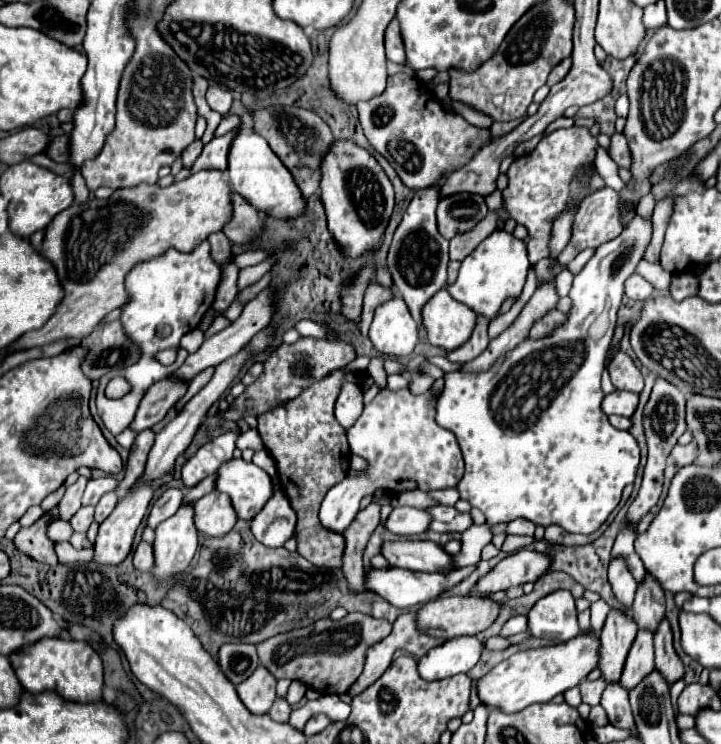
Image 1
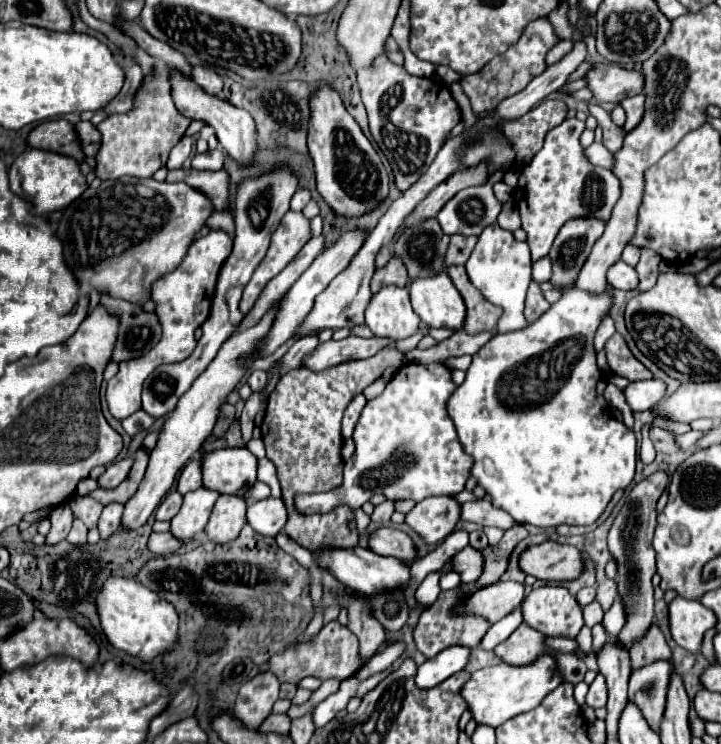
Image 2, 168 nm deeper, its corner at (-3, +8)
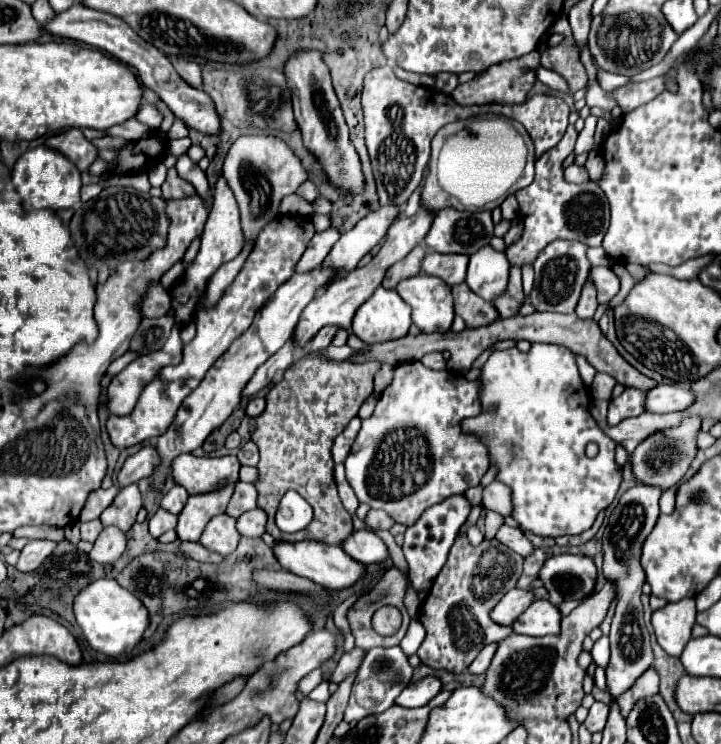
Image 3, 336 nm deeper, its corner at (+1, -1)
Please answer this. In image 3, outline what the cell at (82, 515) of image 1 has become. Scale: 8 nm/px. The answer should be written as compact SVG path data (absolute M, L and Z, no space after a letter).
M99 520L83 522L83 524L81 524L81 538L83 538L83 540L89 540L89 542L95 542L95 538L99 536L101 530L103 530L103 526L101 526Z

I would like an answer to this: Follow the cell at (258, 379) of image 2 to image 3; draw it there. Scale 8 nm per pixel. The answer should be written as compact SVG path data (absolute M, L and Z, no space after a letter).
M253 396L247 400L247 416L259 416L265 410L265 398L263 396Z

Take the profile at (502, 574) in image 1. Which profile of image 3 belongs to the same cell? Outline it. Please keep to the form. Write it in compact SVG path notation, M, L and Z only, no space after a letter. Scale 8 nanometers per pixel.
M557 554L541 566L539 580L547 588L549 600L559 606L565 600L587 598L595 588L597 568L587 556Z

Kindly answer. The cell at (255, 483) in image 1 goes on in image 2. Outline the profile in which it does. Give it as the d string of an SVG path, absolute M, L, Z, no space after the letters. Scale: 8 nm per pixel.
M247 447L217 449L217 451L209 451L209 453L201 453L201 473L203 473L205 489L243 497L247 487L257 479L257 459Z

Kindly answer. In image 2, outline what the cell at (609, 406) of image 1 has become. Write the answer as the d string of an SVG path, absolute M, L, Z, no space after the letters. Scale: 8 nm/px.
M661 379L635 381L635 383L629 383L623 393L633 411L647 411L663 399L663 395L667 393L667 383L663 383Z

